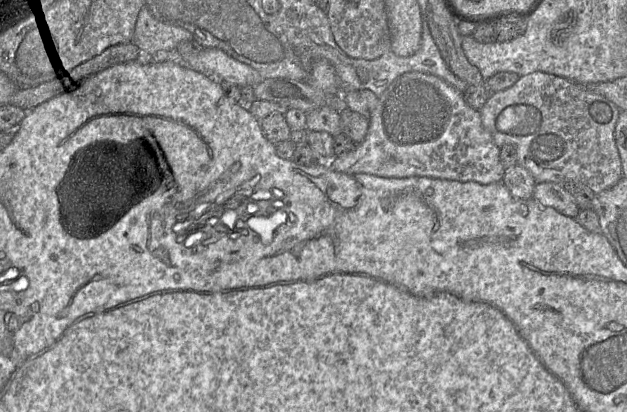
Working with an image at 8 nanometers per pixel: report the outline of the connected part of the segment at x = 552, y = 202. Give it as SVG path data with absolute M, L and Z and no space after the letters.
M554 182L537 183L533 198L541 205L552 207L559 213L576 218L580 208L574 197L563 187Z

